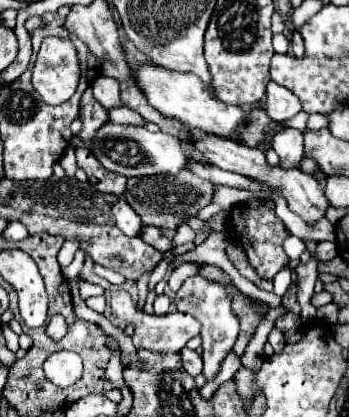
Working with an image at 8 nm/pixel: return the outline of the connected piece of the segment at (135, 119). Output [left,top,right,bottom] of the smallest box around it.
[109,105,147,127]

